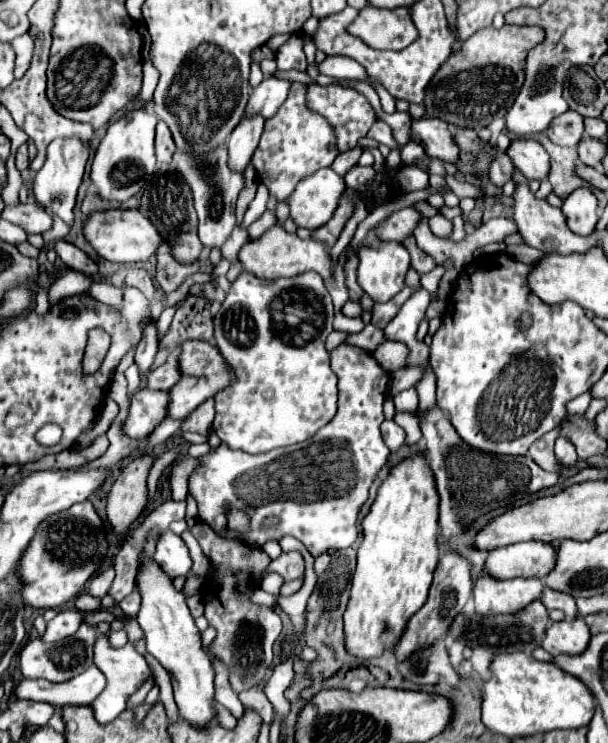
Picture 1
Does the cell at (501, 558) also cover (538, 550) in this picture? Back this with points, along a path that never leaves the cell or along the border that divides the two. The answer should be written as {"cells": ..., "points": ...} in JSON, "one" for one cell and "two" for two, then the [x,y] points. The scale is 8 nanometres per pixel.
{"cells":"one","points":[[519,553]]}

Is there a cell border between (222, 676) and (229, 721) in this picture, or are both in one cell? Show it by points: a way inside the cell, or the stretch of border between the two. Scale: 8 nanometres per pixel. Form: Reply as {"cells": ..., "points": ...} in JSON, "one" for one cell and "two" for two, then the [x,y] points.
{"cells":"two","points":[[215,700],[218,703],[224,705],[226,709],[229,709],[232,712],[232,715],[235,715],[237,718]]}

